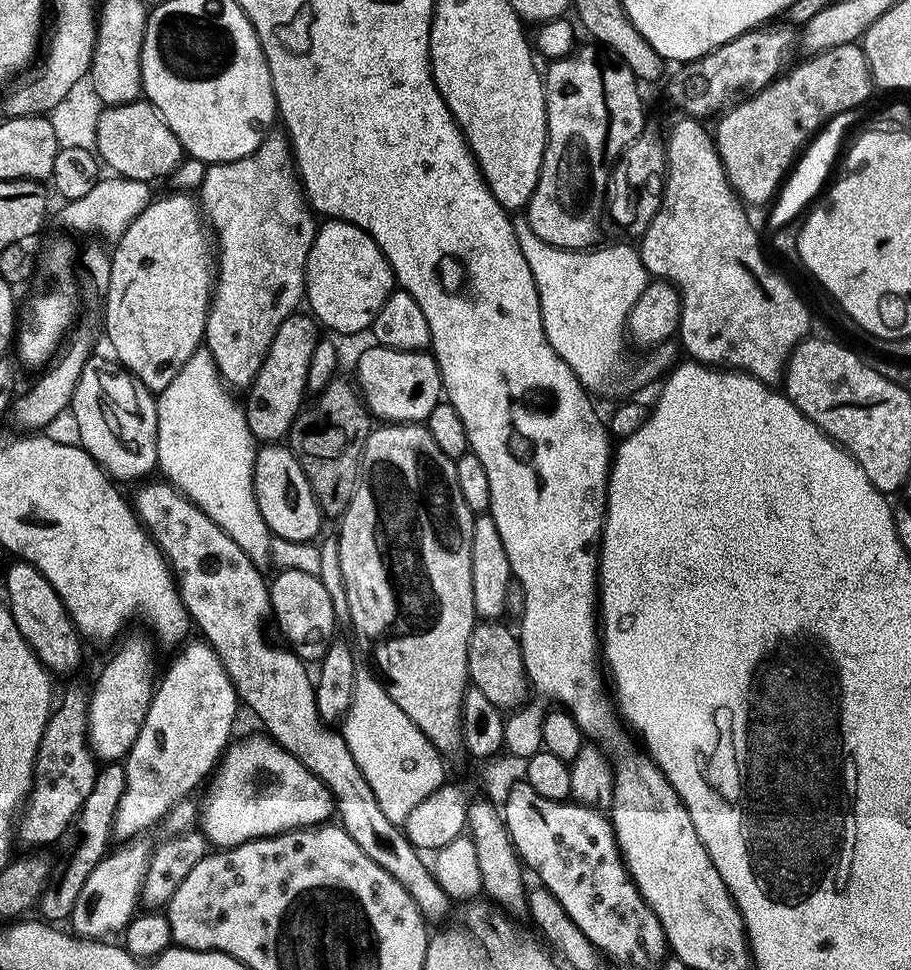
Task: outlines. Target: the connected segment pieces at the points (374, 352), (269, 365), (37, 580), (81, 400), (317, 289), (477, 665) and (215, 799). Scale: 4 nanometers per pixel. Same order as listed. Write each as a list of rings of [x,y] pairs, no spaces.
[[[371,346],[356,360],[355,383],[368,409],[377,421],[389,424],[418,424],[427,421],[430,410],[441,403],[442,385],[436,357],[427,351],[403,352]]]
[[[299,316],[288,319],[278,330],[278,334],[274,334],[274,342],[270,342],[270,350],[251,388],[246,392],[249,428],[260,442],[283,441],[296,421],[296,413],[301,411],[305,403],[303,400],[308,387],[308,367],[318,333],[312,329],[313,321],[308,316],[309,321],[306,317]]]
[[[16,558],[4,572],[4,596],[10,614],[14,618],[14,626],[26,638],[32,647],[32,653],[41,660],[49,673],[68,672],[80,660],[80,643],[82,637],[76,630],[76,624],[70,618],[62,598],[46,582],[43,574],[24,560]]]
[[[87,366],[78,378],[70,415],[76,423],[80,447],[85,448],[113,481],[143,481],[157,471],[158,410],[157,397],[131,372],[114,368]]]
[[[327,219],[317,229],[316,238],[307,256],[305,270],[305,299],[314,312],[313,317],[330,330],[342,334],[356,334],[371,327],[377,310],[388,300],[395,289],[395,276],[389,260],[368,232],[347,220]]]
[[[480,622],[470,634],[468,643],[468,679],[494,706],[501,710],[516,710],[529,699],[530,681],[524,669],[524,654],[517,633],[504,622]]]
[[[267,735],[248,736],[229,743],[220,763],[211,777],[212,793],[204,800],[198,812],[198,828],[208,839],[209,845],[223,850],[257,840],[263,836],[277,836],[283,832],[295,832],[298,828],[315,828],[317,824],[331,821],[334,816],[334,801],[328,787],[294,754]]]

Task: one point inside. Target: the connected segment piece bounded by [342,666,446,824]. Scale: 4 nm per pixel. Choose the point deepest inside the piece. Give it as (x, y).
(402, 766)

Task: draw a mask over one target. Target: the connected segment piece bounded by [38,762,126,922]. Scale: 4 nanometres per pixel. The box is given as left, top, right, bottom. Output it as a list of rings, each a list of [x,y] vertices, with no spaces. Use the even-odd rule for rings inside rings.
[[[104,762],[99,765],[96,777],[94,778],[94,790],[86,798],[86,802],[80,807],[78,817],[78,828],[80,824],[80,845],[72,852],[72,857],[64,865],[55,869],[54,875],[49,879],[48,885],[44,887],[40,895],[38,912],[44,915],[43,919],[48,922],[67,921],[71,917],[78,902],[78,896],[82,893],[82,886],[90,872],[106,853],[113,843],[112,827],[114,818],[118,814],[118,802],[122,802],[122,794],[126,790],[126,774],[124,765],[120,762]]]

